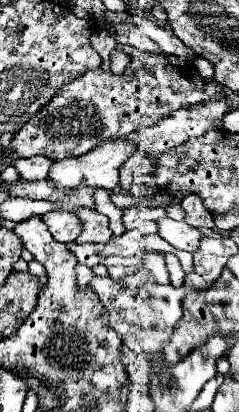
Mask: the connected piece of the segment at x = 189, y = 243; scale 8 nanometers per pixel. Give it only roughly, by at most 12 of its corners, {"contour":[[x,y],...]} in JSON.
{"contour":[[158,219],[164,241],[182,251],[196,251],[202,233],[184,221]]}

